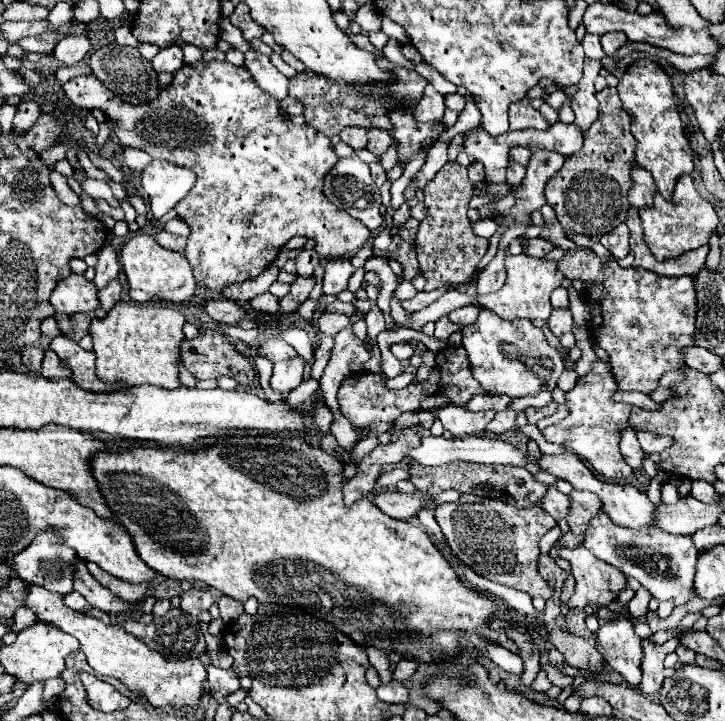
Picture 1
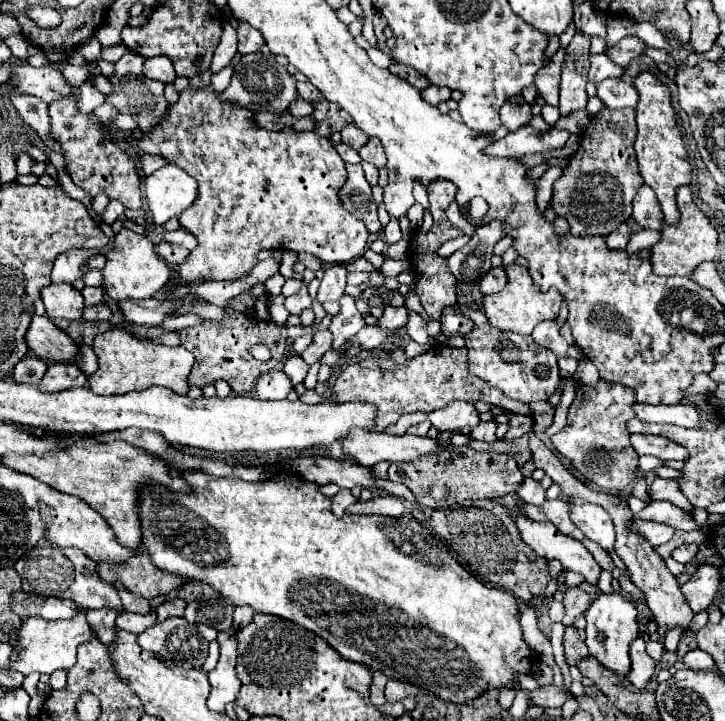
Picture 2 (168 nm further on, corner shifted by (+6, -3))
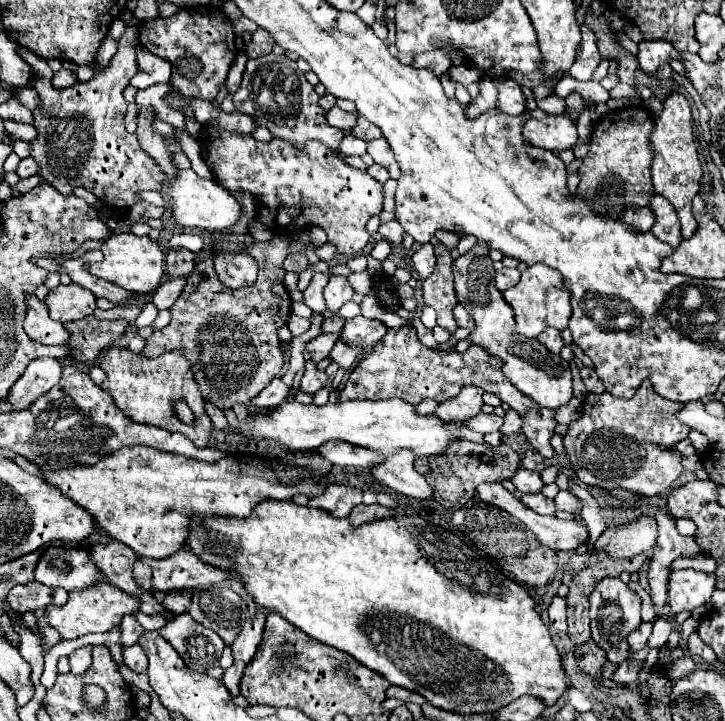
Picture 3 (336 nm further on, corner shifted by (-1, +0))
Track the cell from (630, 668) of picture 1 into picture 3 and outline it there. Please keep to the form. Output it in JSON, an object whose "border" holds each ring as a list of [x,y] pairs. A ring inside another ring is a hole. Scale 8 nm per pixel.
{"border":[[[603,578],[595,590],[589,596],[591,600],[591,638],[603,652],[607,654],[607,660],[613,664],[621,664],[631,656],[631,648],[627,642],[627,636],[641,626],[641,598],[637,592],[629,590],[627,584],[623,584],[619,578]]]}

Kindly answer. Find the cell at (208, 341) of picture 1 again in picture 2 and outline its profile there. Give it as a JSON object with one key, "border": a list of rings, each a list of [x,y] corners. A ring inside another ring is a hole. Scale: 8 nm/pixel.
{"border":[[[254,285],[252,289],[236,295],[234,299],[230,299],[230,303],[226,305],[226,315],[220,321],[204,321],[196,327],[186,327],[180,329],[180,345],[186,347],[188,351],[194,353],[196,357],[196,365],[190,371],[188,383],[194,387],[204,387],[204,385],[214,385],[218,379],[224,379],[230,389],[238,395],[252,391],[252,387],[256,385],[256,379],[274,369],[284,357],[286,357],[286,339],[282,337],[278,325],[272,321],[270,311],[268,311],[268,293],[264,289],[264,285]],[[246,329],[252,329],[252,341]],[[252,343],[264,343],[270,347],[270,351],[274,353],[272,361],[260,363],[250,355],[250,345]]]}

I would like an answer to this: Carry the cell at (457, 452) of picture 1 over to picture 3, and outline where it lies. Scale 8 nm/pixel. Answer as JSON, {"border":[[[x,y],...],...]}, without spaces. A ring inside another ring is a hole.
{"border":[[[331,440],[317,448],[331,464],[337,466],[359,466],[359,468],[371,468],[373,464],[373,450],[353,446],[341,440]]]}

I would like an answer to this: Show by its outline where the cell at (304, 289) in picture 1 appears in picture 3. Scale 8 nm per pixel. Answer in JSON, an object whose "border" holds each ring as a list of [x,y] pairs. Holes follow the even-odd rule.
{"border":[[[315,274],[313,276],[313,280],[311,280],[311,284],[305,288],[305,292],[303,292],[303,304],[307,304],[313,312],[317,312],[317,314],[321,314],[321,312],[325,312],[327,310],[327,306],[325,306],[325,298],[323,298],[323,290],[325,290],[325,286],[327,286],[327,280],[329,280],[329,276],[325,276],[325,274]]]}

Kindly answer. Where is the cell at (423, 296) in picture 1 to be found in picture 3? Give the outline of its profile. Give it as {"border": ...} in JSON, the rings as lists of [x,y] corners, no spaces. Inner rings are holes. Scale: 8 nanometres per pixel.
{"border":[[[363,316],[347,320],[343,332],[339,334],[343,342],[353,342],[361,346],[373,346],[387,334],[387,326],[381,320],[369,320]]]}

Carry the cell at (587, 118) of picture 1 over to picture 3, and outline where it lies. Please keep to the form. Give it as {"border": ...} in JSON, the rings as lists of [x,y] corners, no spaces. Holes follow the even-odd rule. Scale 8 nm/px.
{"border":[[[583,24],[581,26],[582,40],[577,46],[577,56],[575,56],[575,62],[573,66],[569,68],[569,76],[579,80],[579,82],[589,82],[593,78],[593,72],[599,64],[599,48],[597,48],[597,38],[595,38],[595,32]]]}

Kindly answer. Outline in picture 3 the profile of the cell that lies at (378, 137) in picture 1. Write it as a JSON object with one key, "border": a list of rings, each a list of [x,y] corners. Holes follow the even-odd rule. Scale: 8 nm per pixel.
{"border":[[[377,138],[377,140],[369,142],[369,146],[367,146],[367,154],[369,154],[375,162],[379,162],[381,166],[385,166],[385,168],[389,170],[391,178],[395,178],[395,180],[399,178],[399,166],[397,166],[397,162],[395,162],[395,158],[393,158],[393,152],[391,152],[387,140]]]}

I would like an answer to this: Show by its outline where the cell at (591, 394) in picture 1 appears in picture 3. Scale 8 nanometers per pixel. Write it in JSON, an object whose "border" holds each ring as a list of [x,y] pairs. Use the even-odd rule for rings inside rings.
{"border":[[[645,380],[629,400],[611,396],[609,392],[587,394],[581,418],[571,422],[563,436],[563,446],[577,480],[603,490],[621,488],[641,496],[667,492],[683,472],[679,464],[681,454],[661,450],[659,446],[671,446],[687,438],[691,428],[673,416],[681,406],[683,404],[661,398],[649,380]]]}

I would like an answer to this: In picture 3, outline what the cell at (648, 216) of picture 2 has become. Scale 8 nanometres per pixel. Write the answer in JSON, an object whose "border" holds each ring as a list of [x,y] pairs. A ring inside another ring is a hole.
{"border":[[[655,194],[655,196],[651,196],[649,206],[651,206],[651,212],[655,214],[655,224],[653,224],[651,232],[659,240],[663,240],[675,248],[681,240],[681,232],[679,232],[681,226],[679,226],[679,218],[677,218],[673,204],[665,196]]]}

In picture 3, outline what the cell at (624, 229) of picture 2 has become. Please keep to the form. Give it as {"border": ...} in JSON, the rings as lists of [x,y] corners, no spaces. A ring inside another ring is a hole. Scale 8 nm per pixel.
{"border":[[[645,206],[645,208],[627,208],[627,212],[623,216],[623,222],[629,228],[637,230],[637,232],[647,232],[653,226],[653,212],[649,210],[649,206]]]}

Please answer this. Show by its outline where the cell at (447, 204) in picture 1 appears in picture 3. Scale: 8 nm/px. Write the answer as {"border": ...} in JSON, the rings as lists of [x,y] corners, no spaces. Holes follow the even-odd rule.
{"border":[[[441,242],[435,246],[435,256],[437,266],[433,274],[423,282],[423,300],[425,304],[437,310],[437,324],[453,332],[457,328],[451,314],[457,304],[457,294],[453,288],[453,272],[451,272],[453,260],[449,256],[449,250]]]}

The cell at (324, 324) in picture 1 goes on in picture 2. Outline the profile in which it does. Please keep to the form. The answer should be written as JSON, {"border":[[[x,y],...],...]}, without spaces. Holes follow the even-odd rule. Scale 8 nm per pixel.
{"border":[[[328,329],[326,331],[318,331],[318,333],[314,333],[312,343],[302,351],[302,359],[308,365],[314,365],[330,349],[332,349],[332,333]]]}

